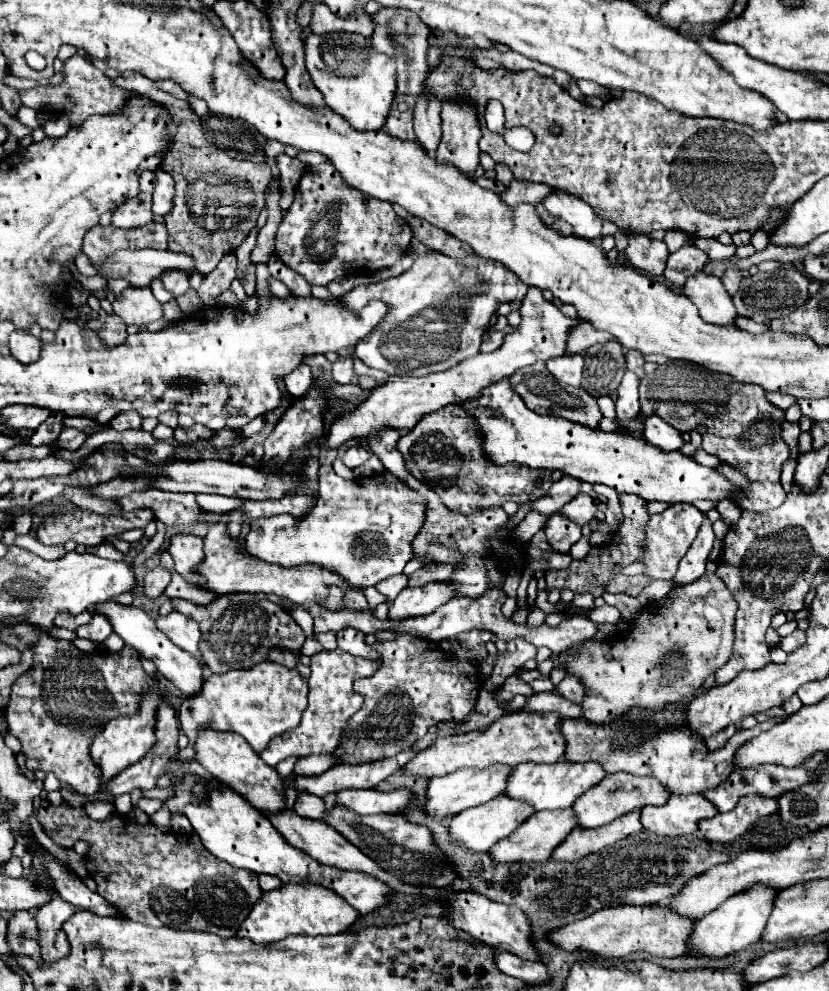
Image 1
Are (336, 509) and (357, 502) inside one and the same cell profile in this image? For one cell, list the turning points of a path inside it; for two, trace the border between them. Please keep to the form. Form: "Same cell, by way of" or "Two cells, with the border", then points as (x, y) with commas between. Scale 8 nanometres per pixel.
Same cell, by way of (343, 504)

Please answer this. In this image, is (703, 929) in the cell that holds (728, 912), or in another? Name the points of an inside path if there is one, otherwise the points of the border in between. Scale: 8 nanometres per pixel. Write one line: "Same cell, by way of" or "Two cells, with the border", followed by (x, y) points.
Same cell, by way of (717, 928)

